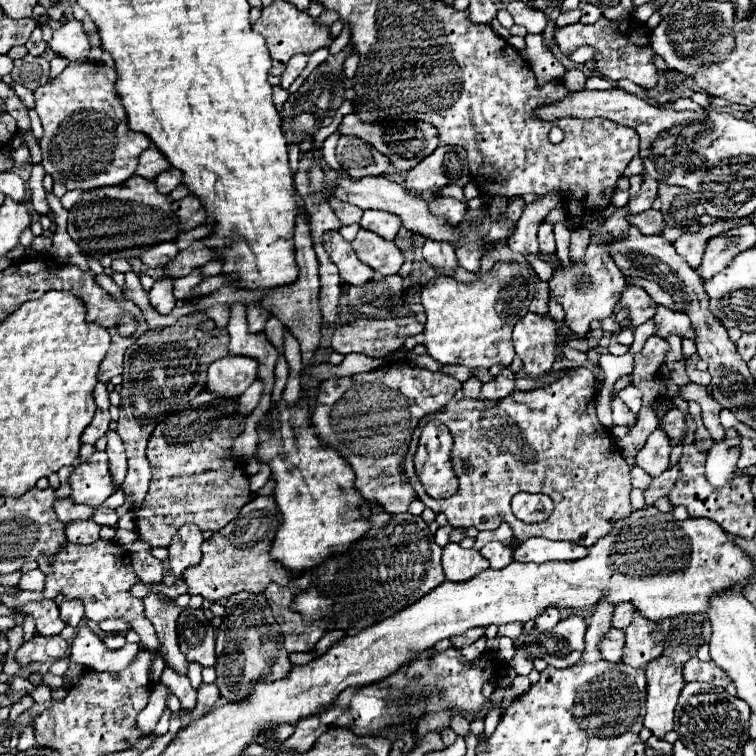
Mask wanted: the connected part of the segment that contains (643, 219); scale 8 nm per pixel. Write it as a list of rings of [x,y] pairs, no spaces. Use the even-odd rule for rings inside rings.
[[[650,208],[646,212],[640,212],[636,216],[630,216],[630,224],[638,226],[638,230],[642,234],[658,234],[658,236],[662,236],[662,230],[666,226],[662,212],[654,210],[654,208]]]

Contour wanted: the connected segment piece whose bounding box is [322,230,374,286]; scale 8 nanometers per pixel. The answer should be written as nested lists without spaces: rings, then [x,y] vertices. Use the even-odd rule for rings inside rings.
[[[328,230],[324,232],[324,250],[330,254],[330,260],[338,266],[340,270],[340,280],[346,280],[346,284],[364,284],[366,280],[372,278],[374,270],[360,262],[350,246],[338,232]]]

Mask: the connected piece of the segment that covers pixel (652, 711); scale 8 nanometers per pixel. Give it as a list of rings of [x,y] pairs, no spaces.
[[[694,614],[694,616],[678,616],[672,620],[672,628],[666,638],[666,648],[662,656],[650,660],[646,666],[646,680],[648,680],[648,700],[646,700],[646,716],[644,716],[644,726],[652,730],[656,738],[664,738],[666,732],[672,730],[674,726],[674,708],[678,702],[678,696],[684,688],[684,678],[682,678],[682,664],[696,656],[696,650],[702,644],[708,644],[710,640],[710,620],[706,614]]]

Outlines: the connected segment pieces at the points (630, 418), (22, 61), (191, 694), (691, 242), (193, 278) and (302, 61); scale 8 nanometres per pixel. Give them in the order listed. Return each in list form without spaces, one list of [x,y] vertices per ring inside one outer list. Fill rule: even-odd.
[[[618,396],[612,400],[612,418],[614,418],[614,424],[618,426],[632,428],[636,424],[636,414]]]
[[[30,56],[14,60],[14,68],[10,72],[14,82],[20,82],[22,86],[36,90],[38,86],[46,84],[50,78],[50,62],[44,56]]]
[[[164,668],[162,676],[160,676],[160,682],[170,688],[178,698],[180,698],[180,704],[184,708],[194,708],[194,700],[196,700],[196,690],[192,688],[190,680],[186,674],[180,674],[176,672],[174,668]]]
[[[726,222],[726,224],[714,224],[714,226],[704,226],[700,232],[696,234],[682,234],[676,242],[674,242],[674,248],[676,252],[696,270],[700,266],[700,258],[702,258],[702,252],[704,252],[704,244],[710,236],[716,236],[718,232],[724,232],[726,228],[732,228],[734,224]]]
[[[194,268],[188,276],[174,280],[174,296],[178,300],[184,300],[200,282],[202,282],[202,272],[200,272],[200,268]]]
[[[296,54],[296,56],[288,62],[288,68],[284,70],[284,74],[282,74],[282,82],[280,82],[282,88],[288,90],[288,86],[290,86],[290,84],[300,76],[300,72],[306,68],[308,58],[310,58],[310,54]]]

